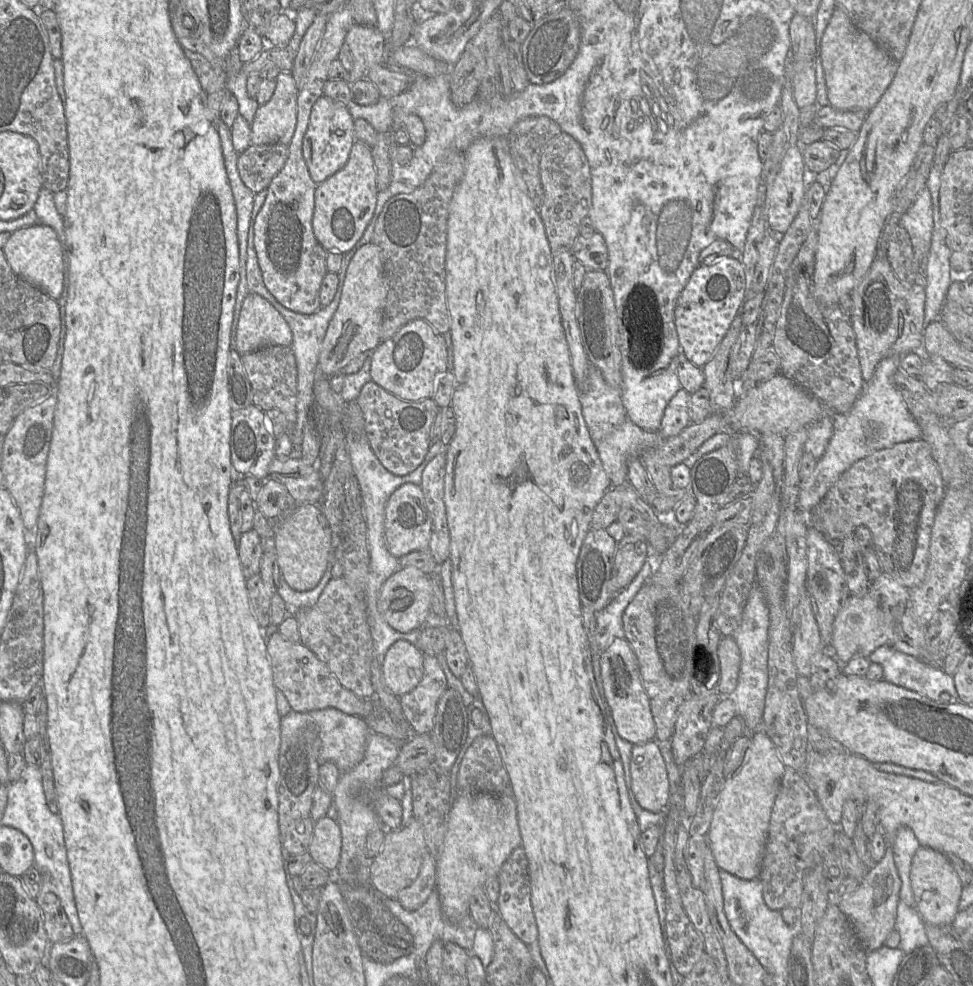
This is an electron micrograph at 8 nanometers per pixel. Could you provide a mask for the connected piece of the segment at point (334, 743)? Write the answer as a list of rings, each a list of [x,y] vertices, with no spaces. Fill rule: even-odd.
[[[325,708],[309,712],[296,712],[291,710],[280,720],[280,745],[277,760],[281,781],[284,781],[285,776],[284,763],[291,763],[293,733],[307,725],[316,725],[317,727],[320,741],[320,765],[331,762],[335,764],[340,774],[343,774],[353,769],[362,761],[366,748],[366,739],[370,732],[365,719],[354,715],[348,715],[336,708]]]

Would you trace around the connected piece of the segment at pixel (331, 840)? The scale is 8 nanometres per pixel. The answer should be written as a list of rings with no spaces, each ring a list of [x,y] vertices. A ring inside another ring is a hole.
[[[324,816],[314,822],[307,852],[314,862],[331,874],[335,871],[341,852],[341,832],[336,820]]]

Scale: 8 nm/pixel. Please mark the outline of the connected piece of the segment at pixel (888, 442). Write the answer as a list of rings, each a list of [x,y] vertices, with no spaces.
[[[889,356],[878,363],[872,378],[864,383],[859,397],[848,412],[831,412],[831,415],[834,415],[834,425],[829,444],[825,453],[818,459],[812,474],[799,485],[798,507],[806,516],[856,461],[876,450],[921,438],[922,433],[918,423],[893,383],[893,375],[898,369],[901,356]]]

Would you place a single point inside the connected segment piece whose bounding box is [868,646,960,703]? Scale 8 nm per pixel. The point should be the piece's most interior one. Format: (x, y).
(900, 669)

